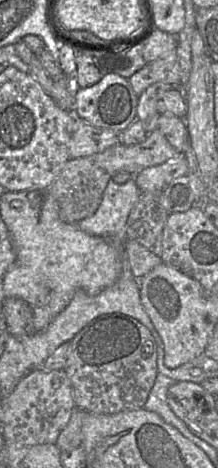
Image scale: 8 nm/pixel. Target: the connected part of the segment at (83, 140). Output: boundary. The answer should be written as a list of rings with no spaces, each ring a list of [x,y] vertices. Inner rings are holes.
[[[77,118],[70,142],[70,158],[87,157],[119,143],[118,132],[95,127]]]

